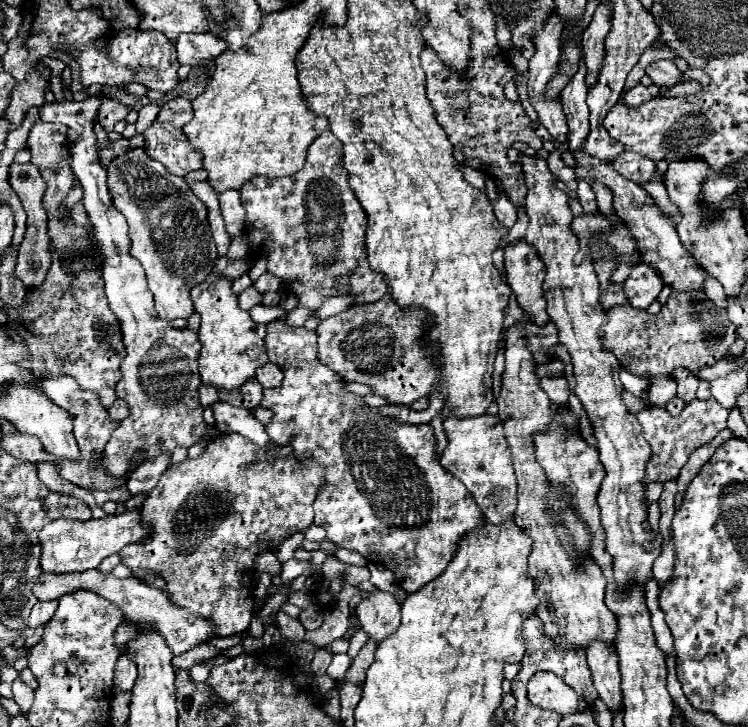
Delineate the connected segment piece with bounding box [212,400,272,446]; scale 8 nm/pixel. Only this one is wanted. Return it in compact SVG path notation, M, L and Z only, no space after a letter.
M220 400L212 404L212 410L214 410L214 418L216 418L216 428L220 432L242 434L244 438L252 440L252 444L256 444L256 446L268 446L272 442L270 436L264 432L264 424L260 420L256 420L256 416L250 410L236 408L236 406L230 406L228 402L220 402Z

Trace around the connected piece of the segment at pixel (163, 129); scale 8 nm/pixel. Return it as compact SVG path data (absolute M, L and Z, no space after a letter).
M178 96L178 98L172 98L172 100L164 102L158 118L154 120L154 124L144 130L144 140L146 140L144 150L146 150L146 154L150 158L162 162L168 168L168 172L174 174L174 176L186 176L188 172L202 168L200 152L190 148L186 136L182 134L182 126L190 120L192 120L192 104L190 104L190 100Z

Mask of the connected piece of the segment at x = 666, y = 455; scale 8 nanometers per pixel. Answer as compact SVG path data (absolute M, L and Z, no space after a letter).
M714 398L708 400L692 400L686 404L682 414L672 416L664 408L644 408L642 412L636 414L638 422L642 424L644 438L652 446L652 460L646 466L646 476L644 484L650 482L668 482L678 476L680 468L686 464L688 456L698 448L714 440L714 436L726 428L726 418L728 418L726 408L722 408Z

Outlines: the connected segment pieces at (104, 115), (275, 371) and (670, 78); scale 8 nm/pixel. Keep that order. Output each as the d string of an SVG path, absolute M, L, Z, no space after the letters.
M101 92L97 93L97 96L102 96L102 106L100 106L98 122L102 124L104 130L112 132L116 122L124 120L132 108L122 104L122 102L118 102L118 100L114 100L114 98L107 98Z
M268 362L266 366L262 366L262 368L256 370L256 380L258 380L264 388L276 388L276 386L282 384L282 370L280 370L276 364Z
M658 60L652 62L646 68L646 74L652 78L652 82L656 86L673 87L682 82L682 72L678 70L678 66L670 60Z

